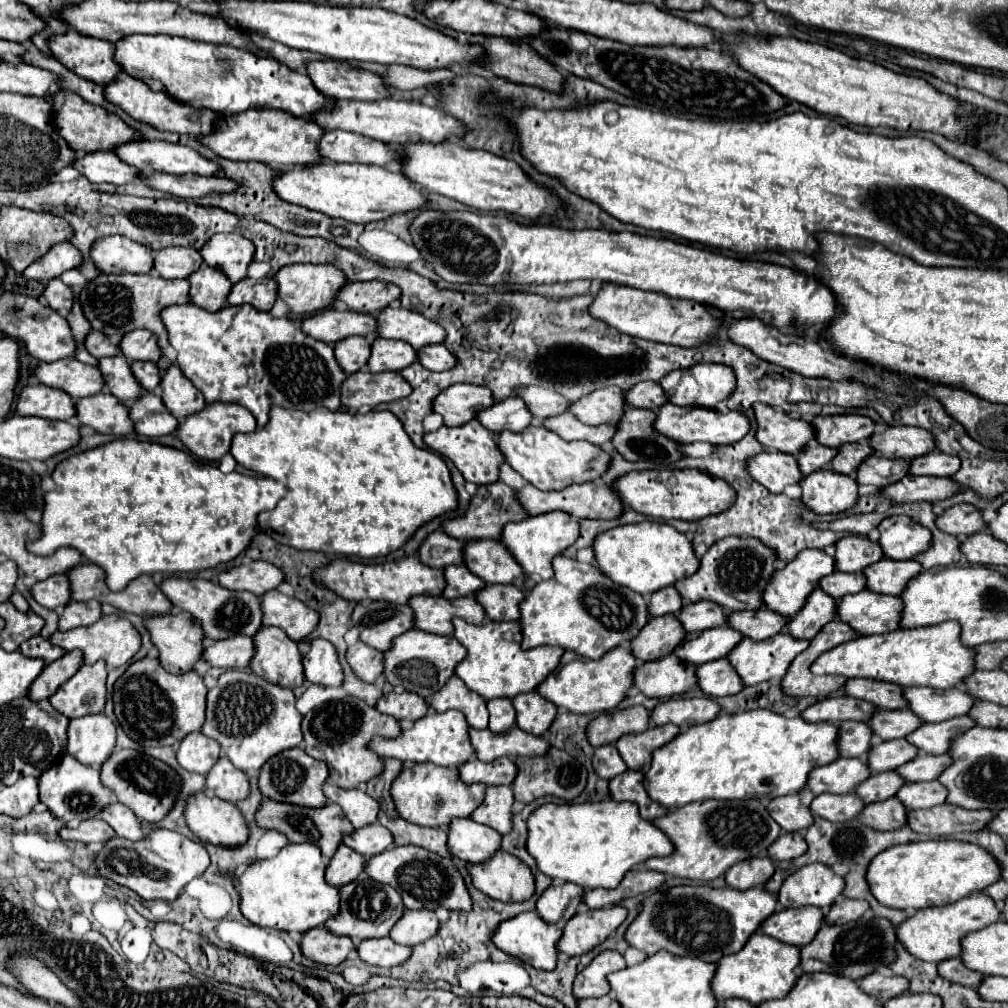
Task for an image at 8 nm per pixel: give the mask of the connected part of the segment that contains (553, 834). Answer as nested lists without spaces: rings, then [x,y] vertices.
[[[612,799],[580,805],[544,803],[530,813],[526,827],[526,849],[534,857],[538,869],[550,879],[570,881],[582,889],[614,889],[634,865],[674,851],[670,839],[638,815],[636,805]]]

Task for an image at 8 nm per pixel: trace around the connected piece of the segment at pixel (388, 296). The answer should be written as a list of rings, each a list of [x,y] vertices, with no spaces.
[[[356,281],[346,283],[336,295],[348,309],[360,313],[376,313],[396,301],[400,297],[400,289],[386,281]]]

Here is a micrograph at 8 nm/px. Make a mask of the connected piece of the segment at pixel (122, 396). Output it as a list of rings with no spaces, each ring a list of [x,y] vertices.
[[[114,355],[114,357],[100,359],[98,369],[100,369],[102,377],[104,377],[106,389],[112,395],[116,395],[122,403],[134,401],[136,397],[140,397],[142,387],[134,379],[134,375],[130,371],[130,365],[128,365],[124,355]]]

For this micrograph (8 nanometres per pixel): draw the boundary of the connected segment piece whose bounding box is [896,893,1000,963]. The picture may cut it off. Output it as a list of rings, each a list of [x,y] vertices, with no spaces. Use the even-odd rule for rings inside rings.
[[[984,893],[968,895],[956,903],[948,903],[942,907],[926,907],[918,909],[914,915],[906,917],[898,927],[896,927],[896,937],[898,941],[906,947],[910,955],[916,959],[928,961],[928,963],[940,963],[948,957],[958,957],[960,955],[960,939],[970,933],[978,931],[994,921],[998,921],[998,905]]]

